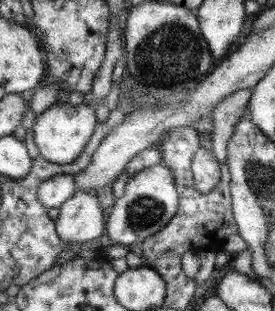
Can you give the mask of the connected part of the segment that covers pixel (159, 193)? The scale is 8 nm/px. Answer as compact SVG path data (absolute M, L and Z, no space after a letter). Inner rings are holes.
M165 164L146 168L130 178L124 196L117 199L114 208L107 219L108 241L122 246L143 243L168 226L177 215L180 201L174 174Z

